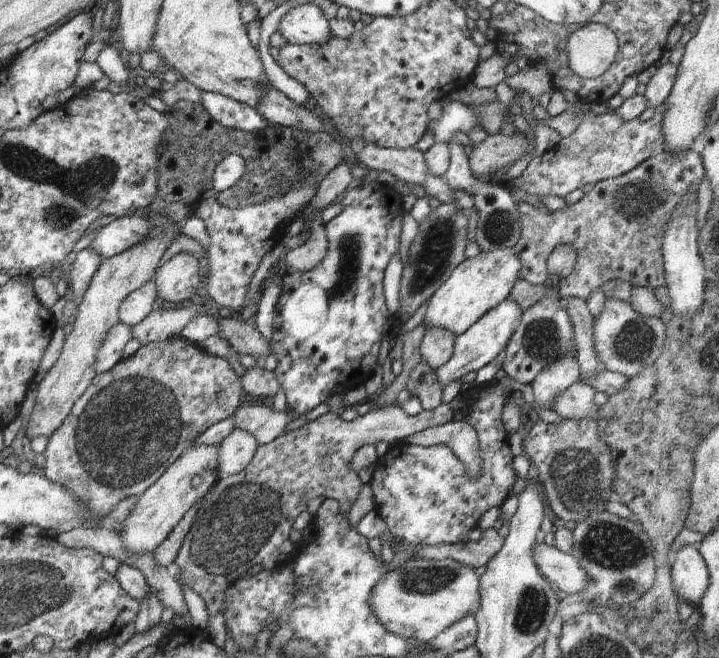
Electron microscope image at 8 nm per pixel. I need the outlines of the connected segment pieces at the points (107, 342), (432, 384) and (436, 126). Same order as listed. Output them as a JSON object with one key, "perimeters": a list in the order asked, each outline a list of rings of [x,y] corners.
{"perimeters":[[[[119,322],[109,330],[97,354],[95,364],[97,374],[109,371],[118,361],[123,359],[122,350],[132,338],[132,327],[126,323]]],[[[423,359],[414,367],[407,380],[408,392],[418,397],[420,404],[427,411],[442,404],[442,390],[435,371]]],[[[451,101],[442,107],[440,119],[427,125],[427,132],[435,136],[435,142],[448,142],[457,132],[468,134],[472,128],[480,126],[474,108],[468,108],[465,103]]]]}

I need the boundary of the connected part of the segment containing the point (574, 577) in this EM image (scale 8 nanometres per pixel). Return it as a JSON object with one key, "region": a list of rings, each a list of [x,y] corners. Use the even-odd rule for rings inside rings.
{"region":[[[534,543],[531,550],[539,571],[548,579],[560,595],[576,594],[583,591],[589,583],[588,575],[577,560],[554,545]]]}

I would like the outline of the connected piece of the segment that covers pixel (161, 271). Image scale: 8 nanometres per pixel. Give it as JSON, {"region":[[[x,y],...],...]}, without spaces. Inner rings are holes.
{"region":[[[188,253],[175,254],[162,267],[157,268],[155,271],[156,274],[153,281],[157,286],[159,296],[164,298],[164,300],[181,305],[187,300],[196,300],[197,293],[201,292],[200,282],[202,282],[203,278],[198,273],[198,260]]]}

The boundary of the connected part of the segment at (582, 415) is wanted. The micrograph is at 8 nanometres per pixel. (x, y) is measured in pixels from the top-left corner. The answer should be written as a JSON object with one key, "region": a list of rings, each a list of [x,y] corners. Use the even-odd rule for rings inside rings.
{"region":[[[576,381],[561,392],[551,404],[551,410],[563,419],[594,419],[599,417],[594,403],[596,391],[584,382]]]}

